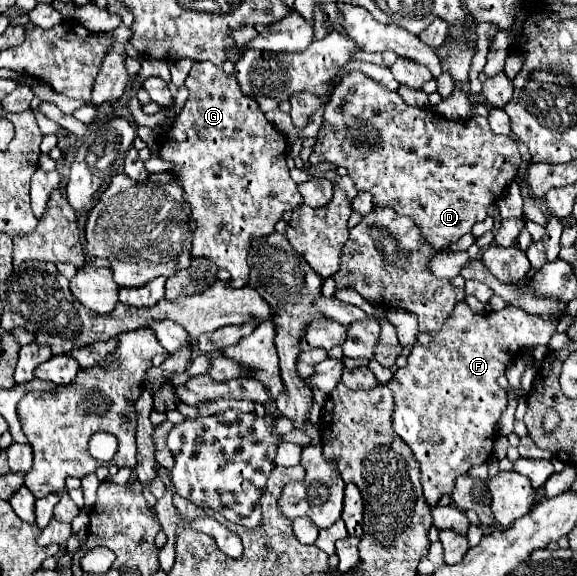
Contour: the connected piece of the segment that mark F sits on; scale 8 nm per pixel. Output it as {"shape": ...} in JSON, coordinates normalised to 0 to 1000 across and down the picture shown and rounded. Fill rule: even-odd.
{"shape":[[[792,524],[789,528],[789,538],[782,542],[782,549],[775,552],[775,559],[768,563],[768,569],[757,576],[757,580],[726,580],[723,583],[723,597],[716,601],[712,615],[705,618],[705,635],[702,639],[692,639],[678,663],[671,667],[681,681],[681,691],[685,691],[685,712],[681,712],[681,747],[692,760],[698,760],[698,767],[716,781],[716,792],[719,799],[730,806],[730,844],[733,844],[733,861],[737,861],[737,872],[744,878],[754,878],[761,872],[761,865],[768,858],[782,858],[785,851],[785,837],[795,823],[809,823],[809,816],[823,806],[837,806],[851,795],[854,788],[854,767],[858,767],[858,743],[861,743],[861,733],[868,726],[868,715],[872,708],[879,705],[879,681],[861,667],[861,656],[875,649],[875,639],[889,628],[889,622],[906,611],[912,604],[927,601],[948,601],[955,583],[962,580],[965,573],[965,556],[955,552],[955,556],[945,556],[945,552],[934,552],[934,549],[924,549],[924,545],[913,545],[906,542],[899,531],[889,531],[889,528],[879,528],[872,538],[865,542],[847,542],[847,545],[823,545],[813,538],[813,531],[806,524]]]}

